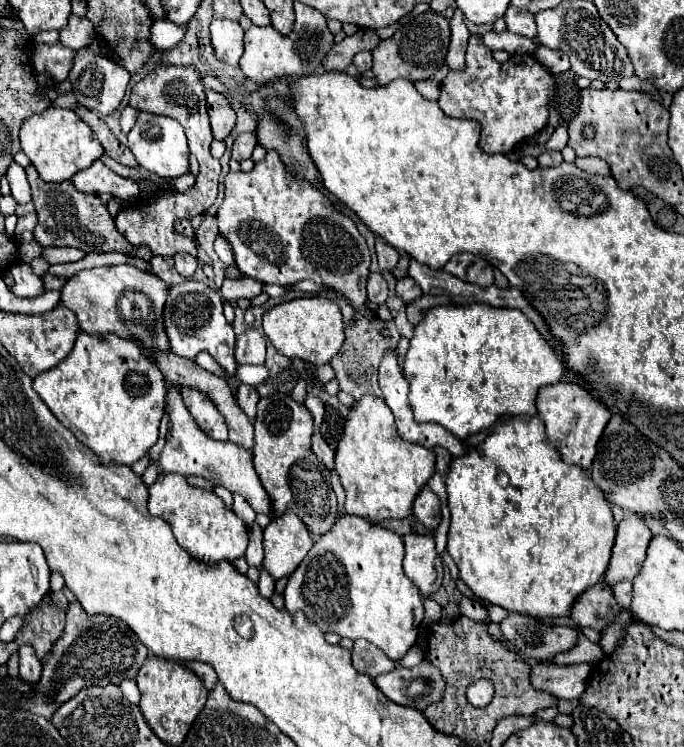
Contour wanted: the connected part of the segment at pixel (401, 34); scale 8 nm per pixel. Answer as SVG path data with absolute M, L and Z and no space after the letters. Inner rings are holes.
M426 11L418 15L412 23L404 25L400 31L396 31L390 39L384 39L374 51L374 77L378 85L388 85L390 81L404 77L410 81L420 81L420 79L430 79L436 69L444 65L446 51L448 51L448 19L434 13Z

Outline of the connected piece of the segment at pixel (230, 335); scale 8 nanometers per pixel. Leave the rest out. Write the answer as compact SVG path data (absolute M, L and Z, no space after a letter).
M188 279L182 285L170 287L170 297L164 309L164 325L170 337L172 353L186 357L186 359L194 359L200 351L208 351L231 376L227 383L234 398L237 399L240 382L235 377L237 365L234 359L234 341L236 341L236 335L234 335L232 323L228 323L224 317L222 305L224 301L218 291L214 291L206 283Z

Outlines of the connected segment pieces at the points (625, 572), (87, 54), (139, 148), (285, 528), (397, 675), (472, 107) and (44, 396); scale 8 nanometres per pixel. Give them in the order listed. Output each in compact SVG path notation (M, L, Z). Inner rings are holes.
M634 513L624 515L624 519L618 525L610 567L604 577L604 581L610 587L614 587L622 579L632 581L638 575L646 559L646 549L650 539L652 533L640 515Z
M88 49L78 51L76 63L70 71L70 83L72 83L72 91L78 99L78 103L94 113L100 113L100 115L110 115L118 109L128 81L130 81L130 73L122 65L112 63L104 55L94 55Z
M140 113L136 119L136 125L128 133L128 149L134 153L136 161L150 173L156 173L160 179L176 179L188 173L188 145L186 135L180 123L176 123L170 117L152 115L152 113Z
M292 513L274 517L264 529L264 569L282 579L292 575L292 571L306 557L312 547L314 537L308 535L308 529Z
M426 657L412 669L396 667L394 671L378 675L372 681L390 701L420 711L432 703L438 703L444 693L444 679Z
M472 35L468 41L468 51L466 51L466 67L464 71L450 71L446 79L440 83L440 99L438 105L440 109L450 115L450 117L466 117L466 119L476 119L482 125L482 137L480 137L480 147L486 153L510 153L514 151L522 141L528 137L534 137L540 129L546 127L548 123L548 107L554 97L554 75L536 61L534 55L510 55L506 63L498 63L492 57L492 51L482 45L480 35Z
M80 331L78 339L76 339L76 343L74 343L74 349L68 353L68 357L66 357L64 361L60 361L58 365L54 365L52 369L42 371L42 373L38 373L38 375L34 377L34 391L36 391L36 393L40 395L40 399L48 405L48 409L54 413L54 417L56 417L66 429L70 429L82 445L90 447L96 455L100 455L102 463L114 461L114 463L120 463L120 465L132 465L132 463L136 463L138 459L142 459L142 457L148 453L148 449L158 441L158 427L160 427L160 421L162 421L162 415L164 415L164 377L162 377L160 369L158 369L154 363L148 363L148 359L140 355L140 349L136 347L136 343L126 341L126 339L120 339L118 335L96 335L96 337L94 337L94 335L88 335L88 333Z

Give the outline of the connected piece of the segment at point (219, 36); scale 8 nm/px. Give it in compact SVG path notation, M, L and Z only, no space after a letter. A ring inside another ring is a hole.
M212 19L210 23L210 43L220 61L236 67L244 51L244 31L236 21Z

